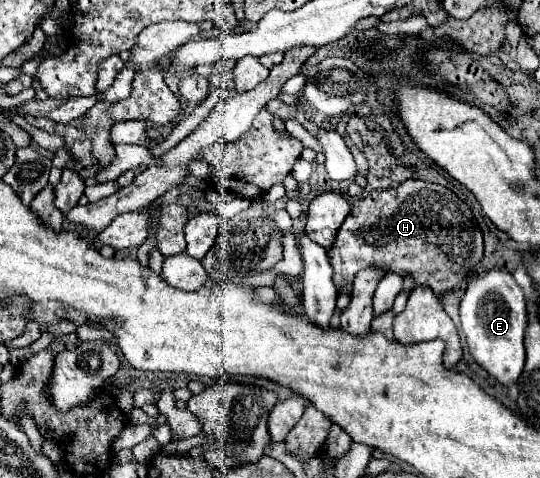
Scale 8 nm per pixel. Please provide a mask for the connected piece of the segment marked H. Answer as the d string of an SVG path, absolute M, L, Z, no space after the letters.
M406 180L398 188L388 188L380 192L372 192L366 198L352 204L352 212L344 220L338 230L334 246L328 250L330 264L334 268L334 284L336 288L352 286L352 280L358 270L368 266L380 266L388 270L402 272L404 288L412 290L414 286L430 286L436 296L442 296L458 286L462 278L466 278L472 268L482 260L482 230L466 206L454 192L440 184L430 184L424 180Z

